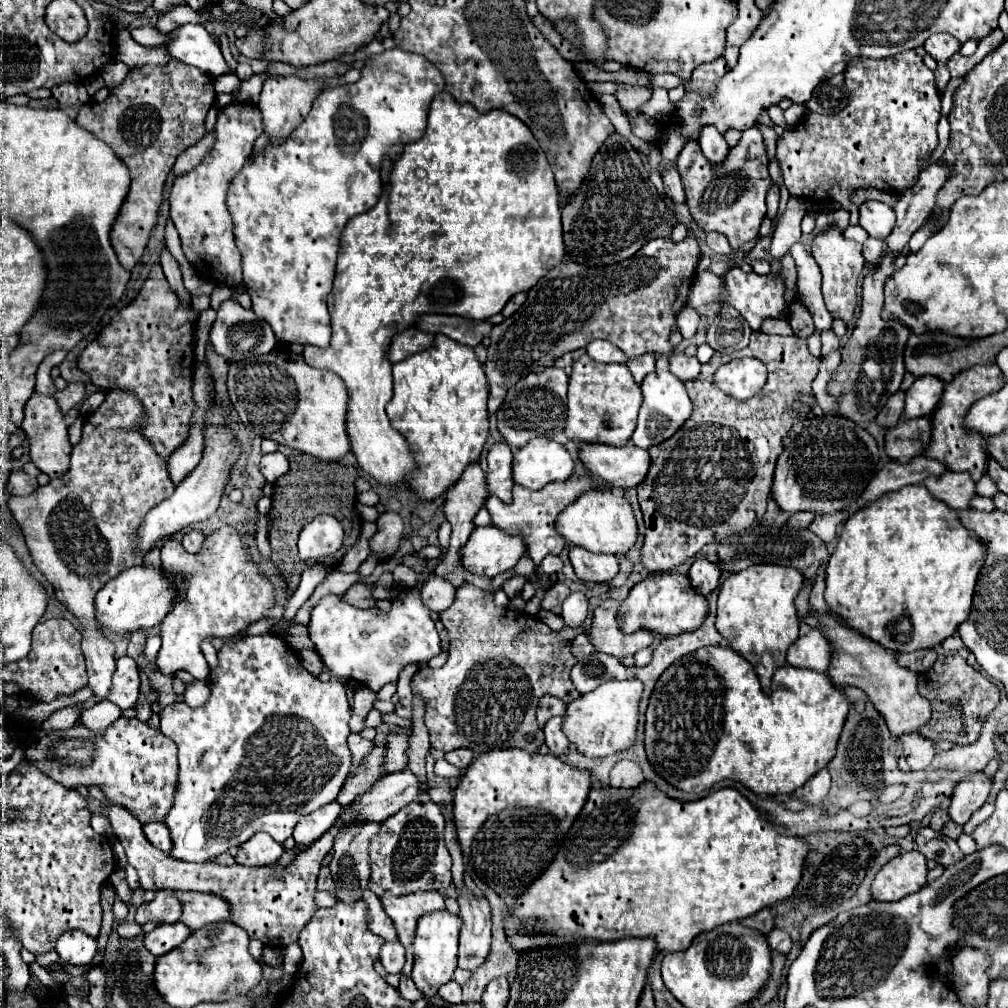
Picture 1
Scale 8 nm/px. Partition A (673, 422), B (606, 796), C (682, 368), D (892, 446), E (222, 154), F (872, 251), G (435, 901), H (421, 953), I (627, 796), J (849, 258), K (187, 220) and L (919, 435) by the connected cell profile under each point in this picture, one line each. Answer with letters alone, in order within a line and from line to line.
A
B I
C
D L
E K
F
G
H
J

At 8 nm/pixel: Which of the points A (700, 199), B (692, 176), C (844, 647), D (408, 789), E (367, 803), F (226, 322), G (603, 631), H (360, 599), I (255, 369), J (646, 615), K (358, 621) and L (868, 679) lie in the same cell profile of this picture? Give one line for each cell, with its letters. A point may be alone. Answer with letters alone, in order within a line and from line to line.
A B
C L
D E
F
G
H
I
J
K

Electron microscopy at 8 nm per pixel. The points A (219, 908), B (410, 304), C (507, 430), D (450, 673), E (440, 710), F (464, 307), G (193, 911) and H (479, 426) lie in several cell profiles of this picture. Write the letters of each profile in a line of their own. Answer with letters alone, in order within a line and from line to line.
A G
B F
C
D E
H

